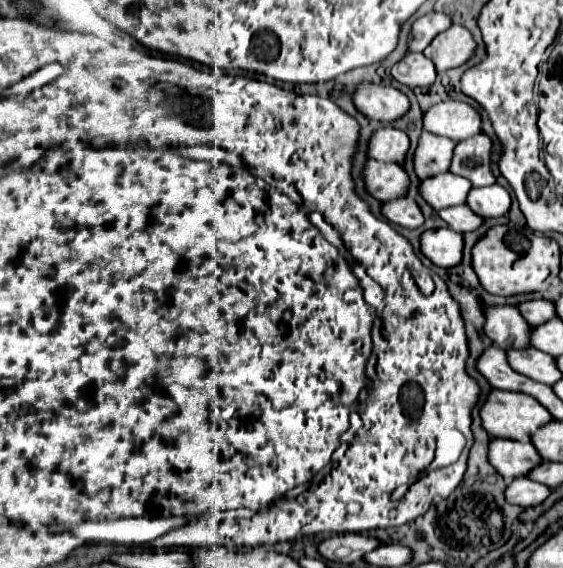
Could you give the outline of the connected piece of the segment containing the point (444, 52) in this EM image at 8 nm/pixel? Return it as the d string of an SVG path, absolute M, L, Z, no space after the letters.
M451 25L451 29L439 33L429 47L423 51L437 71L447 71L463 65L475 51L475 41L471 33L461 25Z

